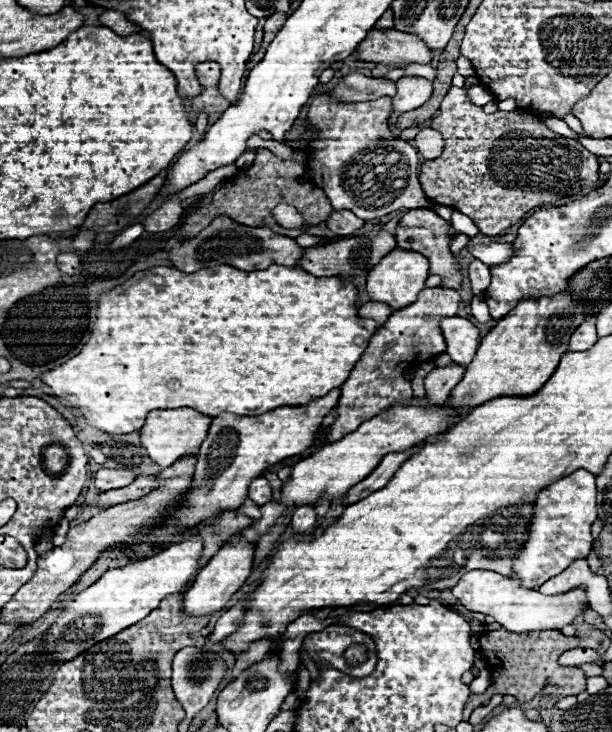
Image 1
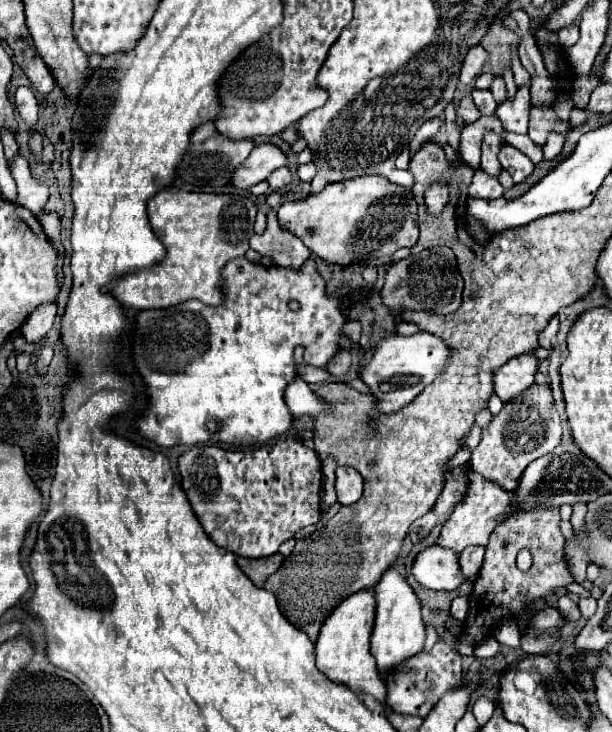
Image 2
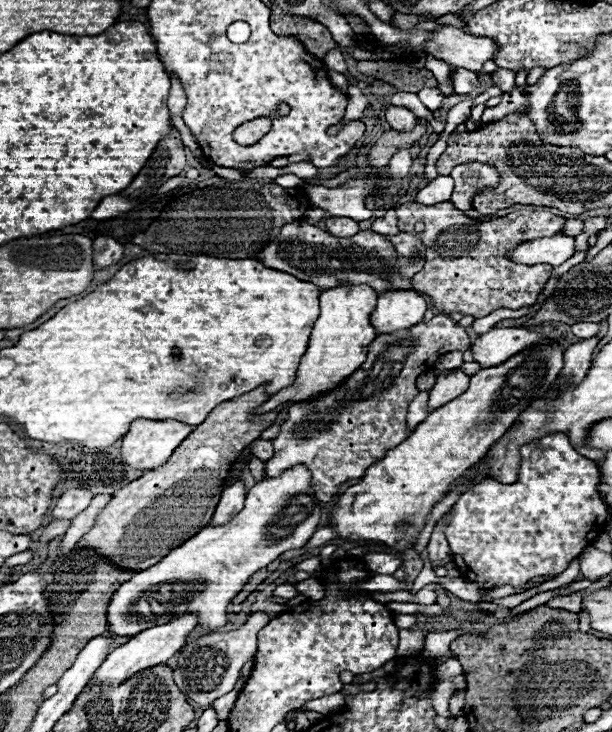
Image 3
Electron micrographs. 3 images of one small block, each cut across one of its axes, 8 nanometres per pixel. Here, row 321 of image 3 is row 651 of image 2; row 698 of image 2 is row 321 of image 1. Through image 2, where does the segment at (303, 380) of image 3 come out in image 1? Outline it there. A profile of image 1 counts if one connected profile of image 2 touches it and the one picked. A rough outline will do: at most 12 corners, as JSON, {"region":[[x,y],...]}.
{"region":[[368,302],[360,308],[362,318],[376,320],[378,326],[392,314],[390,306]]}

